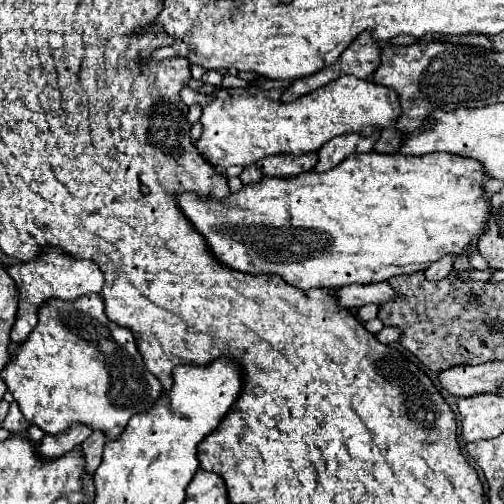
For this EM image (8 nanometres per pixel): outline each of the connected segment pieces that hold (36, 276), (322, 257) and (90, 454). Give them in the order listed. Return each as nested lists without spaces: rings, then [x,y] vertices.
[[[43,248],[41,254],[29,262],[15,262],[7,266],[7,274],[13,278],[19,294],[19,310],[11,330],[11,340],[21,344],[37,324],[37,308],[49,298],[75,300],[87,292],[99,294],[103,288],[103,272],[91,260],[71,258],[61,248]]]
[[[369,152],[369,154],[353,154],[347,156],[341,164],[327,172],[303,172],[299,176],[289,176],[289,178],[269,178],[263,176],[257,184],[243,184],[239,192],[231,192],[231,196],[225,196],[221,200],[217,198],[201,198],[195,196],[195,192],[179,194],[177,196],[177,206],[181,208],[183,216],[193,224],[193,228],[203,236],[207,248],[211,254],[225,264],[227,268],[239,270],[239,272],[249,272],[249,274],[277,274],[281,276],[287,284],[297,286],[301,290],[309,288],[341,288],[349,284],[371,284],[371,282],[385,282],[393,276],[399,274],[411,274],[417,270],[427,270],[429,264],[445,256],[447,252],[451,254],[463,254],[465,246],[475,240],[483,230],[485,222],[489,218],[489,204],[483,198],[483,184],[487,176],[481,170],[481,164],[471,158],[461,158],[453,154],[425,154],[425,156],[403,156],[403,154],[379,154],[379,152]]]
[[[93,432],[83,444],[81,450],[85,452],[85,462],[87,462],[87,470],[89,474],[93,474],[97,470],[97,466],[101,464],[101,454],[103,454],[103,446],[105,446],[105,434],[103,432]]]

